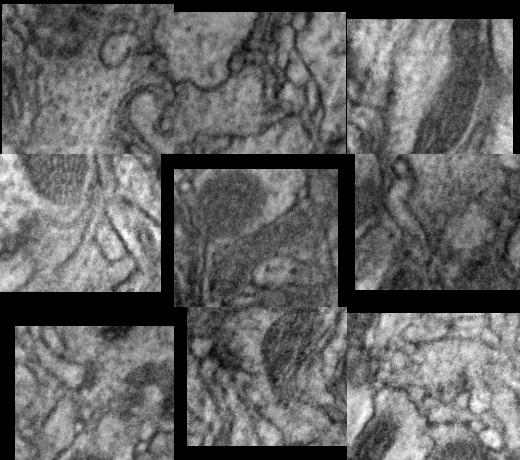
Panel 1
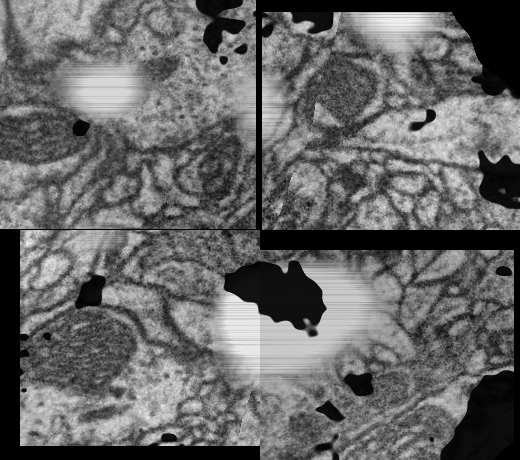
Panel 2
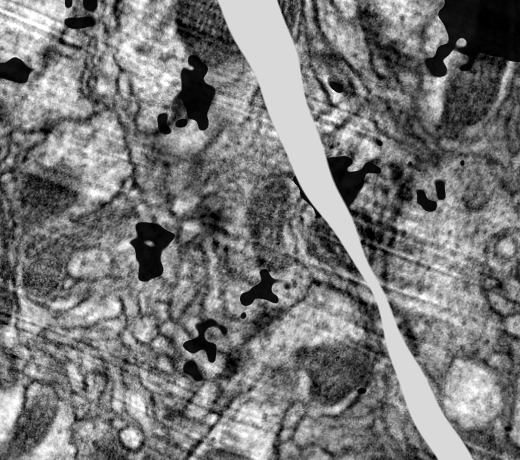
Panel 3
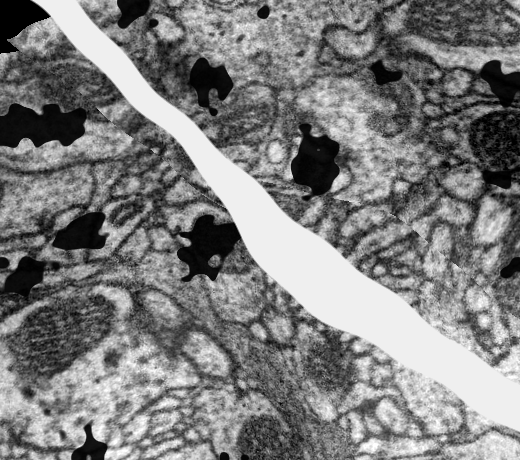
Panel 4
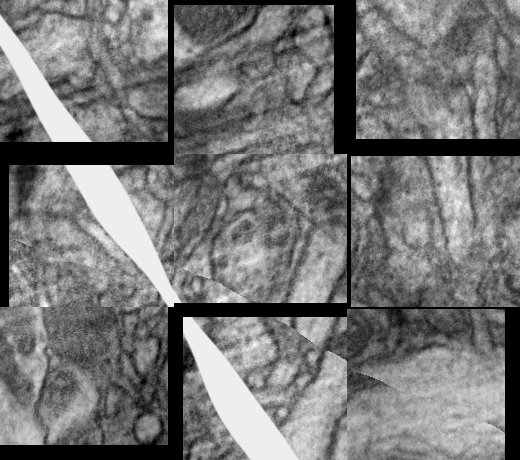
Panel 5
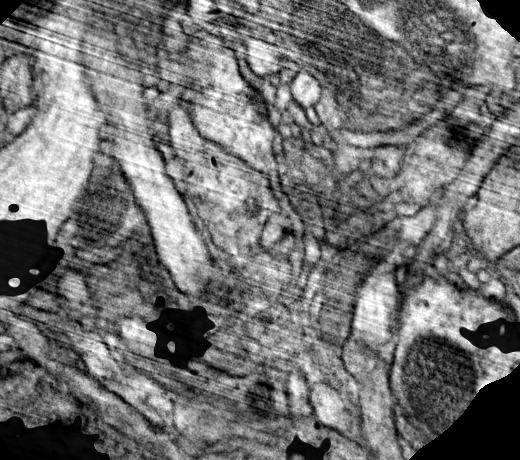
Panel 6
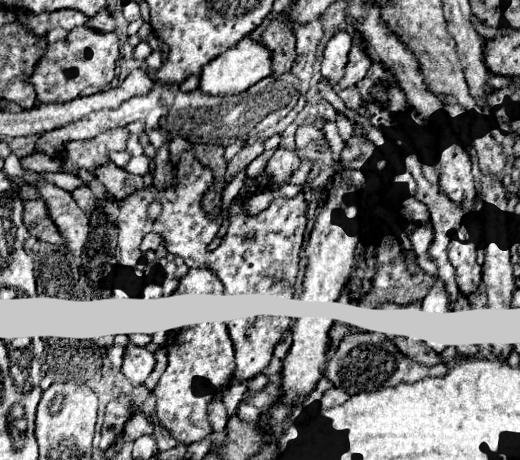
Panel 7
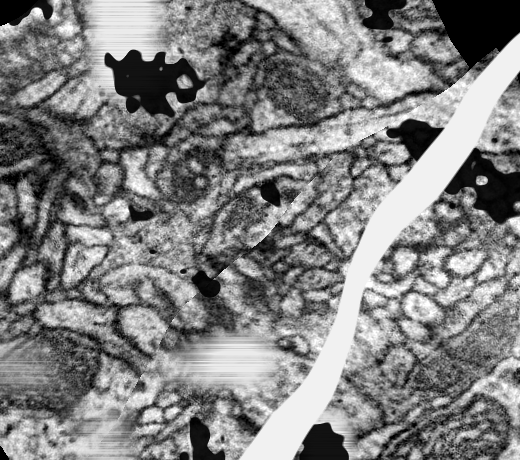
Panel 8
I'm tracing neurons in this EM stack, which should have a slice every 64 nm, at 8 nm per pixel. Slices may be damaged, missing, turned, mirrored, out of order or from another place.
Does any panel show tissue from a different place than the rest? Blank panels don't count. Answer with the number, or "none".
none

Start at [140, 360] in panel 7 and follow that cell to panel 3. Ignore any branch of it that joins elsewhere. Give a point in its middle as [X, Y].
[140, 403]

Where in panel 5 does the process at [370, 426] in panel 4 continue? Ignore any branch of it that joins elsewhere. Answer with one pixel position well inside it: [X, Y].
[148, 296]

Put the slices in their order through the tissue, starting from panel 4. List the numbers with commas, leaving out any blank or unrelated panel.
4, 1, 3, 2, 8, 5, 6, 7

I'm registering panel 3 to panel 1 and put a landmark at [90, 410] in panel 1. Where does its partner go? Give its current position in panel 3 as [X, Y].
[227, 401]

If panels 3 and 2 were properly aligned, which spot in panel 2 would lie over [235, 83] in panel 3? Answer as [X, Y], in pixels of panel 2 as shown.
[139, 305]

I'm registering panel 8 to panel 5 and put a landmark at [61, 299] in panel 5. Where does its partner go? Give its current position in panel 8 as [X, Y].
[443, 392]

